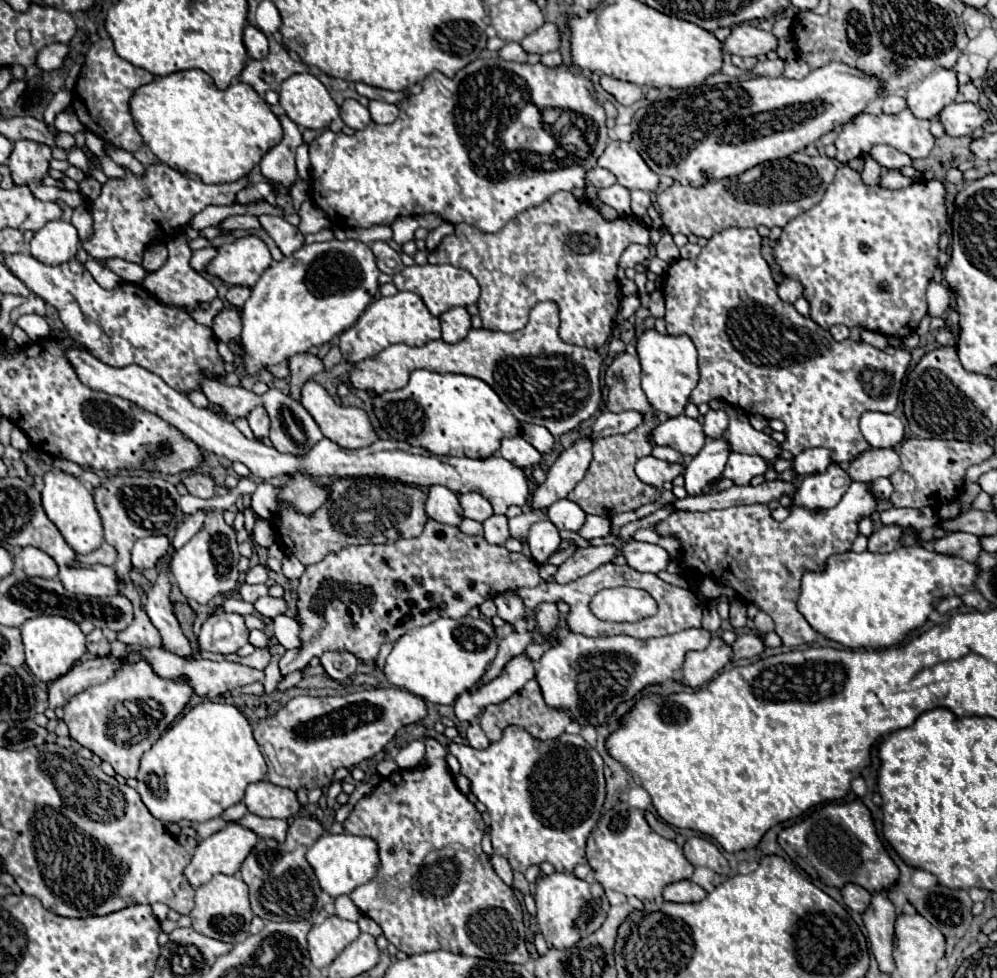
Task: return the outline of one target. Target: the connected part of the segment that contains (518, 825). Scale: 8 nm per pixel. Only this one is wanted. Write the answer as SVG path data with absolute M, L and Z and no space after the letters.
M508 726L502 742L492 742L486 750L476 750L464 744L450 744L448 750L460 762L460 774L470 780L472 794L488 808L490 814L490 836L494 852L504 856L512 870L526 872L532 864L550 862L558 872L570 874L574 866L586 864L586 838L596 826L604 796L604 762L600 754L580 736L580 734L562 734L552 742L540 742L518 726Z

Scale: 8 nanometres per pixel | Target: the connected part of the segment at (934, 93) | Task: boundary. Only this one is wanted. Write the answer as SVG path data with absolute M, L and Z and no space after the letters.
M938 68L926 78L910 86L906 100L916 118L934 118L944 106L952 104L958 94L958 78L954 70Z

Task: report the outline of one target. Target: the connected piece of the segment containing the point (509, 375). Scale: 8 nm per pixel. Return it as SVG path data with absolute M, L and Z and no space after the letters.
M540 302L532 308L528 324L518 332L492 332L492 330L470 330L468 336L458 344L446 344L444 340L428 342L420 348L406 346L406 344L394 344L386 348L376 358L362 360L354 364L354 370L350 374L350 382L356 388L362 390L374 390L376 394L400 390L408 384L408 378L414 370L424 368L438 374L464 374L484 380L492 390L502 398L502 402L510 408L510 412L520 422L530 422L544 426L554 438L574 430L580 426L580 422L594 416L598 402L600 402L600 370L602 370L602 356L598 350L590 350L584 346L568 344L560 338L560 316L556 302Z

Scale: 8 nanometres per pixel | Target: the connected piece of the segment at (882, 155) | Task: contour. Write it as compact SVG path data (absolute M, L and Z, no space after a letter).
M878 144L874 146L870 152L868 152L880 166L892 170L892 168L904 168L904 166L910 166L912 164L912 158L908 158L906 154L898 152L896 148L892 146L884 146L884 144Z

